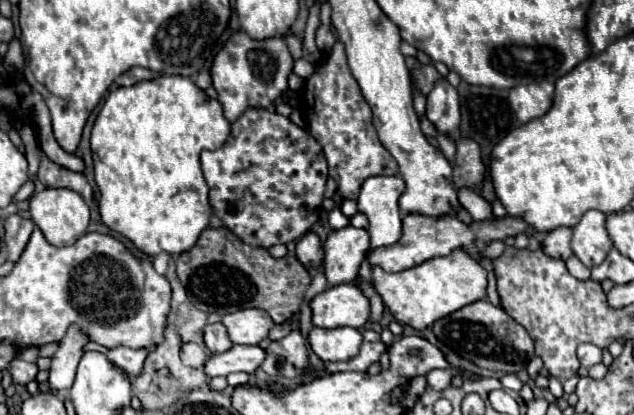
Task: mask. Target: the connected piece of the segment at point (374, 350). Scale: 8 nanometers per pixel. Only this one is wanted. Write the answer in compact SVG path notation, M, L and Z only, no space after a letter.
M361 343L361 349L357 357L349 361L337 361L337 363L325 363L325 373L337 373L337 371L367 371L367 367L375 361L379 361L379 355L385 351L385 343Z

